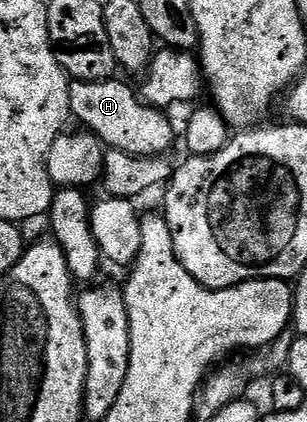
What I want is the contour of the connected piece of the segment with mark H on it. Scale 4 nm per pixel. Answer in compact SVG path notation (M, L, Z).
M119 78L109 80L75 80L71 79L68 90L68 102L70 103L70 115L76 121L79 120L81 127L91 136L98 137L107 149L132 154L133 156L166 156L169 148L174 144L174 124L169 120L167 113L160 108L154 108L139 98Z

